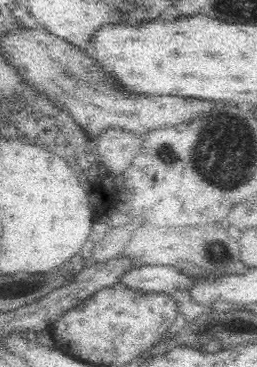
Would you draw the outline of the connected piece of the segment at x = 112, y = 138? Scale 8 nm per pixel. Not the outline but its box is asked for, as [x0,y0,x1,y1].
[98,128,144,176]

